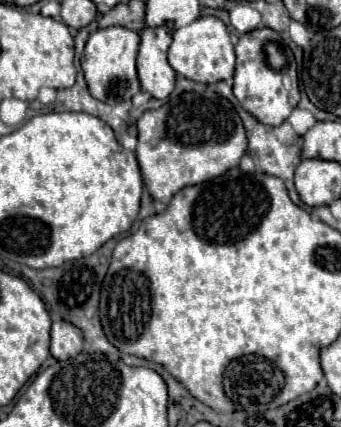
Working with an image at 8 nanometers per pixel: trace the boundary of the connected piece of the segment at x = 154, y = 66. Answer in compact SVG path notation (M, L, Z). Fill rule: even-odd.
M168 27L142 29L140 51L138 51L138 81L142 91L154 99L166 99L174 91L176 73L170 67L166 55L172 43L172 31Z

